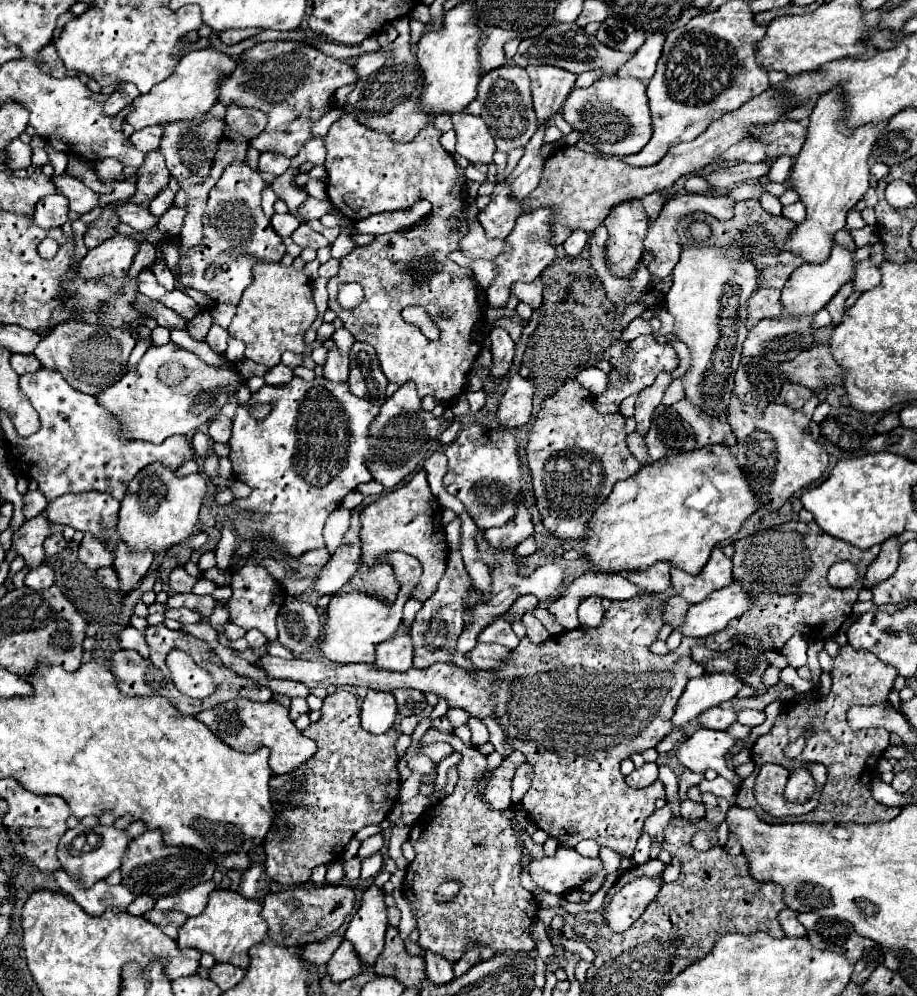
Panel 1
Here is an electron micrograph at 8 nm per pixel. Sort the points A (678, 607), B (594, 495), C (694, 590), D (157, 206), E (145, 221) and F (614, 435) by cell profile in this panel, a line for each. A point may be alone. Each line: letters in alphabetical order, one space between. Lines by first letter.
A
B F
C
D
E

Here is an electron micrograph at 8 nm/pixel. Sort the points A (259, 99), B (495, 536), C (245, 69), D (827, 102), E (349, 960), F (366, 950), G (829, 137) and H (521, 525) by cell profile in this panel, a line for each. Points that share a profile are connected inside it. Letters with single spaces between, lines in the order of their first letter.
A C
B H
D G
E
F

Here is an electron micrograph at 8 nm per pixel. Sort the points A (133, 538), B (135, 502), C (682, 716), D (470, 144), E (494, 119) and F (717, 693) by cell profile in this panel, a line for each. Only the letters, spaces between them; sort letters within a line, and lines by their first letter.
A B
C F
D
E

